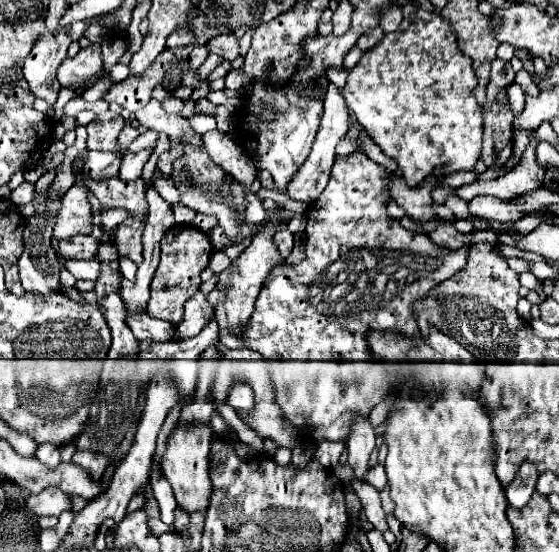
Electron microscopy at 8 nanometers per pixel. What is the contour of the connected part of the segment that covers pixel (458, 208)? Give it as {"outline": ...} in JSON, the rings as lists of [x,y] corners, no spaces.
{"outline":[[[448,196],[444,204],[456,214],[456,218],[466,218],[466,216],[468,216],[468,204],[466,204],[462,198],[458,198],[458,196]]]}

